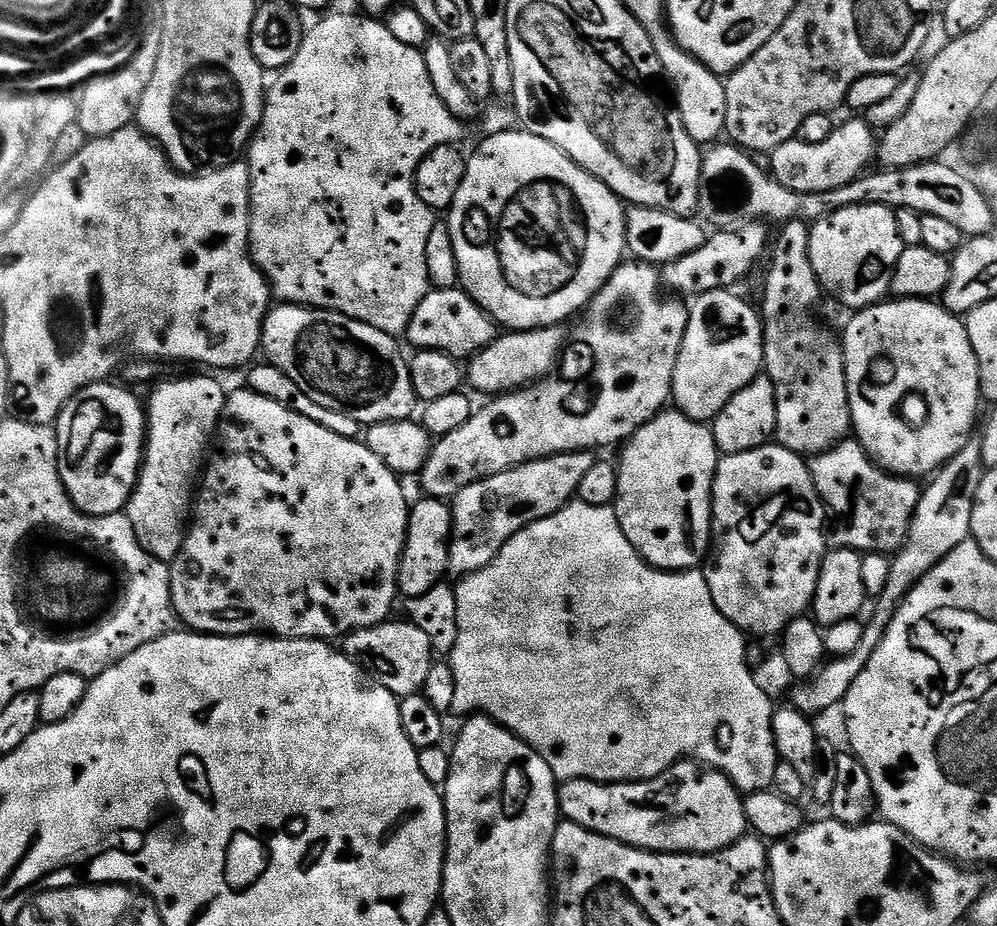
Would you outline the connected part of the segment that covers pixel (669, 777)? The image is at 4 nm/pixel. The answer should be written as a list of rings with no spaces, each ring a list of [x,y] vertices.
[[[677,762],[653,776],[634,780],[601,780],[598,776],[570,776],[562,784],[562,812],[590,830],[601,832],[645,852],[716,852],[743,839],[750,830],[744,800],[735,784],[715,770],[696,772],[687,763]]]

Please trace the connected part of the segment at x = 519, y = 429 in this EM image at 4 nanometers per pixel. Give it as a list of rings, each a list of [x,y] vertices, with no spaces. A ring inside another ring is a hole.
[[[621,262],[616,265],[616,269],[611,272],[608,279],[605,280],[601,288],[596,289],[596,293],[591,296],[586,307],[583,309],[582,317],[584,321],[577,326],[572,332],[572,341],[563,345],[562,351],[558,357],[558,370],[548,372],[546,376],[529,383],[527,386],[520,387],[508,392],[502,392],[493,395],[484,405],[477,407],[473,411],[472,416],[462,426],[458,426],[458,430],[450,430],[450,434],[439,437],[433,443],[432,452],[425,461],[424,467],[418,473],[420,484],[425,488],[427,495],[432,498],[450,498],[455,495],[459,488],[464,488],[467,484],[472,484],[475,480],[482,480],[494,473],[504,472],[507,468],[512,468],[516,464],[524,464],[527,460],[536,460],[542,456],[553,456],[558,452],[573,452],[585,450],[584,448],[608,448],[611,444],[619,445],[621,442],[627,441],[628,437],[633,436],[649,418],[661,411],[665,407],[664,403],[669,403],[672,395],[672,375],[674,374],[674,366],[676,359],[680,353],[682,346],[682,338],[686,334],[686,326],[688,325],[688,308],[680,305],[679,299],[667,300],[666,297],[660,296],[660,288],[662,289],[662,276],[653,265],[645,262]]]

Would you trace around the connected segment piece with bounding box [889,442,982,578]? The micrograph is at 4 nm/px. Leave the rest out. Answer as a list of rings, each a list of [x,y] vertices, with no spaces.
[[[969,442],[940,467],[927,481],[928,485],[923,485],[920,501],[912,515],[908,533],[904,536],[904,543],[895,549],[891,557],[889,577],[907,578],[930,570],[939,560],[944,560],[950,550],[969,539],[972,530],[972,507],[976,501],[981,475],[980,445]]]

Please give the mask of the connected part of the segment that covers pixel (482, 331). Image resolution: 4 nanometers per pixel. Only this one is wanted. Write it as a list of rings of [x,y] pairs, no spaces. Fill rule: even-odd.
[[[457,286],[455,288],[432,288],[412,311],[412,317],[408,322],[406,331],[406,340],[413,345],[413,349],[419,350],[429,348],[430,350],[438,350],[439,352],[448,352],[457,358],[471,357],[472,353],[478,348],[495,340],[498,335],[497,325],[491,316],[487,316],[484,311],[478,307],[474,301],[469,298],[467,292],[463,288]]]

